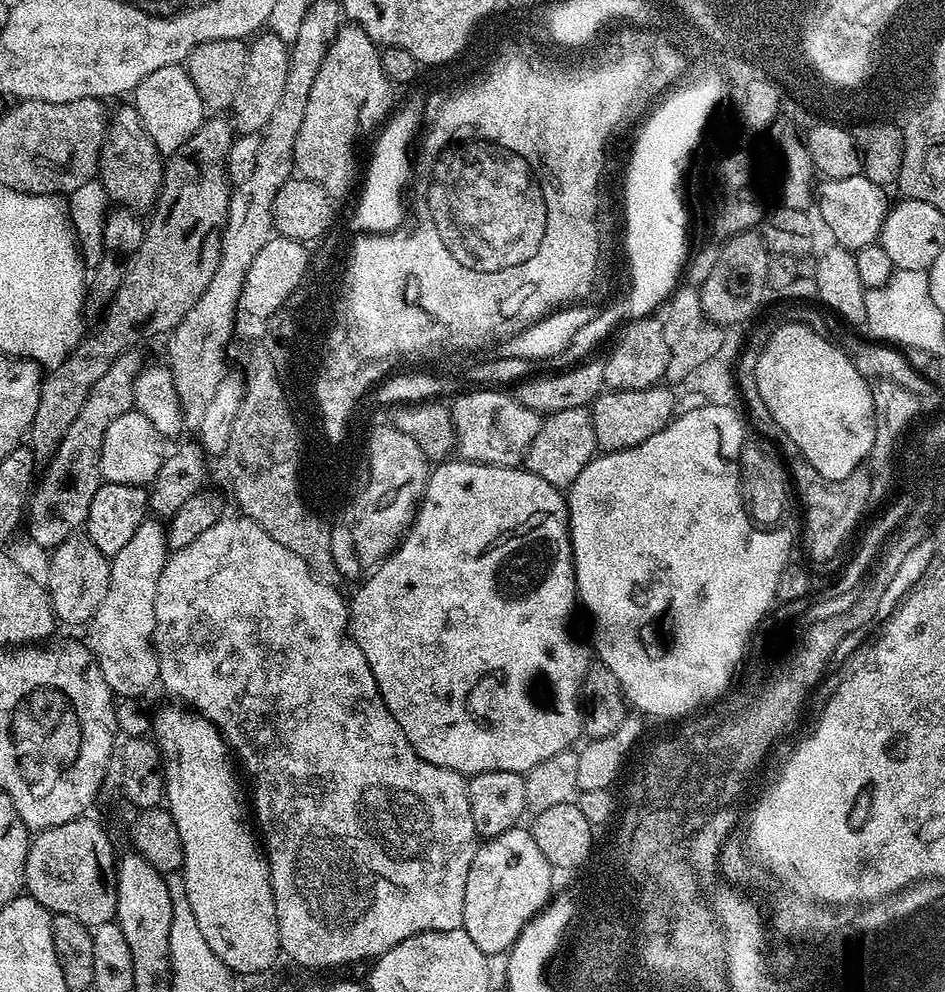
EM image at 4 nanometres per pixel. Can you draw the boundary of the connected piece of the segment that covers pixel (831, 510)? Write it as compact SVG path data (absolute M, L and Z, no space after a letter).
M795 448L783 449L782 459L794 481L794 492L800 495L804 507L804 544L812 560L828 560L844 544L844 539L856 528L860 515L868 508L870 476L867 471L857 470L846 480L827 480L818 470L809 468L806 458Z

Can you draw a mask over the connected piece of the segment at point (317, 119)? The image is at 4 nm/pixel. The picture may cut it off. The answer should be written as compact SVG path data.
M351 22L345 23L338 30L334 42L328 45L326 58L322 58L322 70L318 70L314 86L310 86L310 102L306 102L302 130L298 130L298 138L294 142L295 171L303 179L321 184L325 192L333 198L339 197L339 192L346 191L356 176L356 143L371 128L379 129L393 111L394 93L380 61L380 55L381 49L368 37L366 30Z

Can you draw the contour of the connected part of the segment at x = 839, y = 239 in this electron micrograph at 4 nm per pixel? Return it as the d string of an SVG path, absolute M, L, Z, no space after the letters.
M854 175L845 180L825 179L823 183L818 188L818 208L820 204L820 216L829 234L836 239L833 241L841 248L853 250L877 243L884 220L888 217L889 193L863 175Z

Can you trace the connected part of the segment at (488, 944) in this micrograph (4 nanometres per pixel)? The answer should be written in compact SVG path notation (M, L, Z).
M517 826L485 839L477 847L474 862L470 862L462 906L463 930L470 934L474 946L489 958L495 958L499 952L507 953L526 924L552 899L552 875L552 865L546 854L538 850L538 842L534 842L527 827Z

